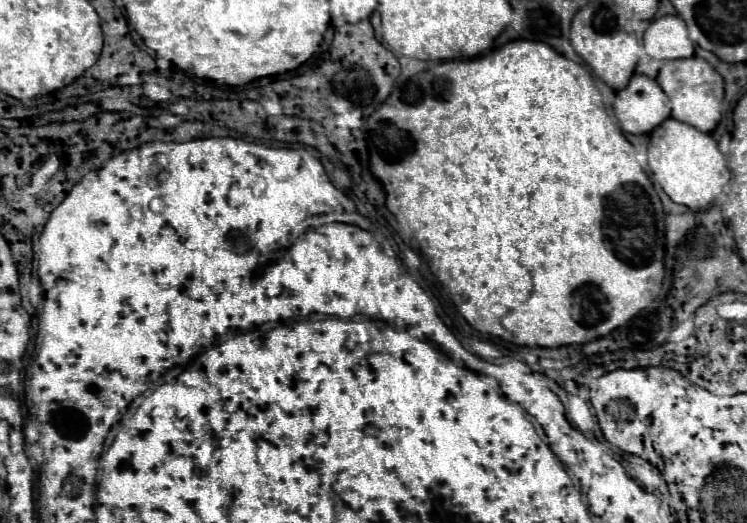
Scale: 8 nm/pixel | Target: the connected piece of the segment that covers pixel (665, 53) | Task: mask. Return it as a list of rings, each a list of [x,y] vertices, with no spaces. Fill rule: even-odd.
[[[679,15],[655,19],[645,31],[645,53],[661,63],[669,59],[691,57],[695,53],[695,45],[683,19]]]

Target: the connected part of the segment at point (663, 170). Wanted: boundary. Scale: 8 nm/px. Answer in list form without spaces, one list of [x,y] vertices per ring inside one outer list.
[[[667,119],[651,133],[647,161],[653,177],[661,183],[671,201],[689,209],[709,207],[731,179],[731,173],[727,173],[727,159],[717,149],[715,139],[677,119]]]

